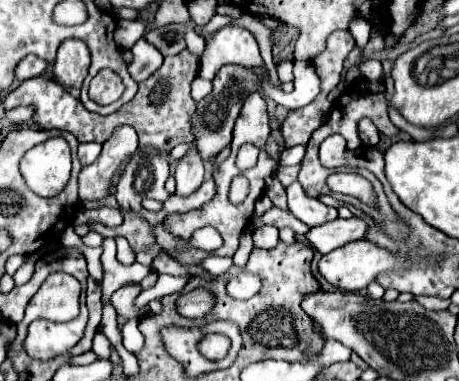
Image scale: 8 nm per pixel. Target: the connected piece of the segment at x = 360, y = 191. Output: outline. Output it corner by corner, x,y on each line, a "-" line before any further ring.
339,173
339,175
331,175
327,179
327,185
329,185
331,191
357,197
357,199
361,199
367,205
375,205
377,203
377,195
373,191
373,185
365,177
361,177
359,173

